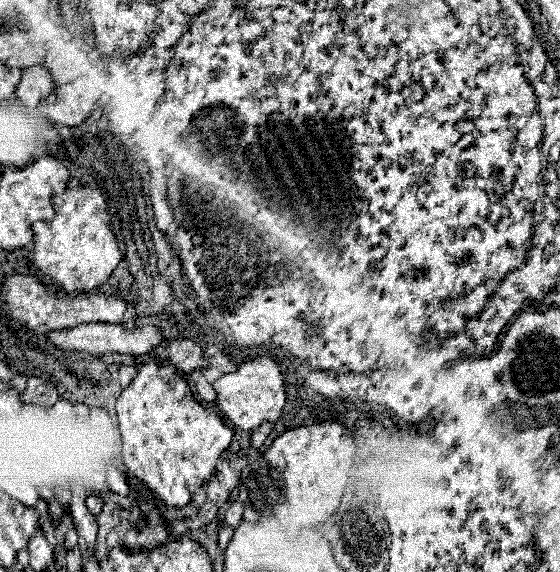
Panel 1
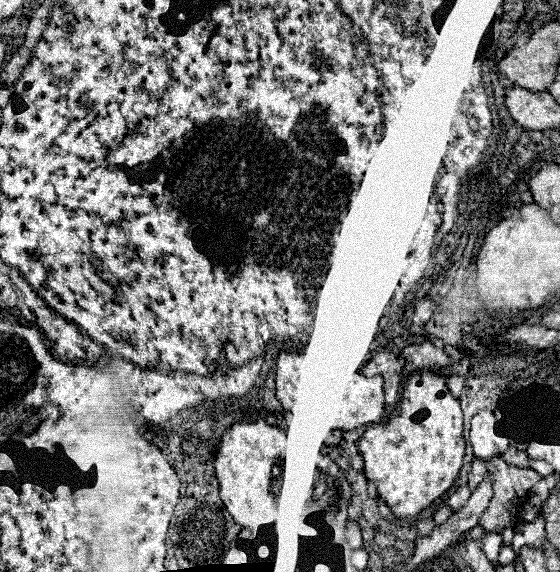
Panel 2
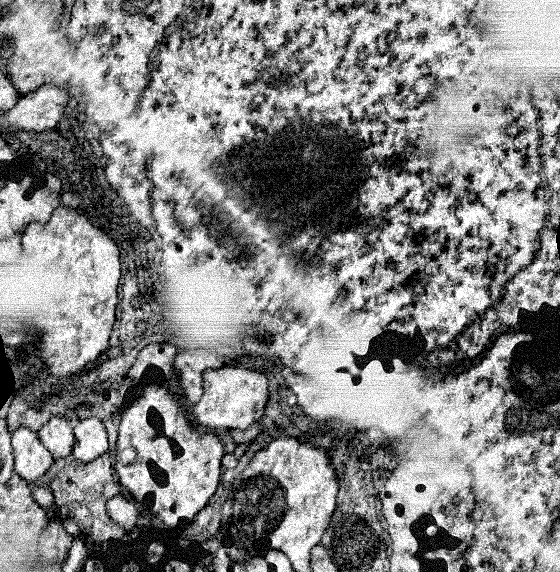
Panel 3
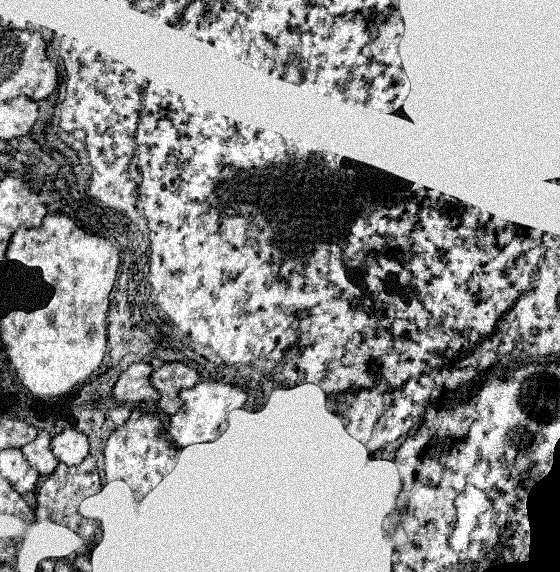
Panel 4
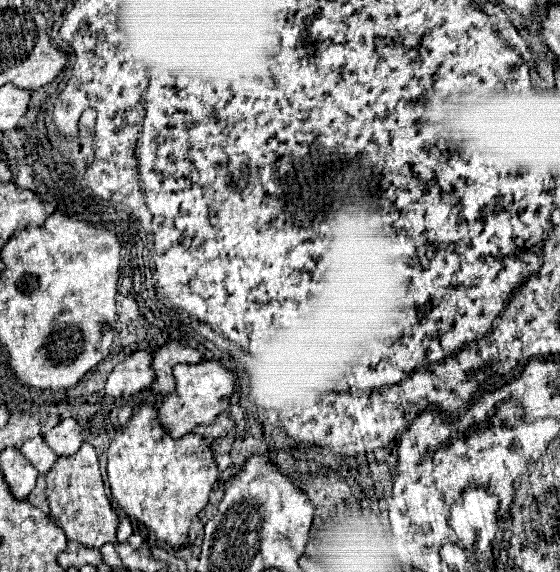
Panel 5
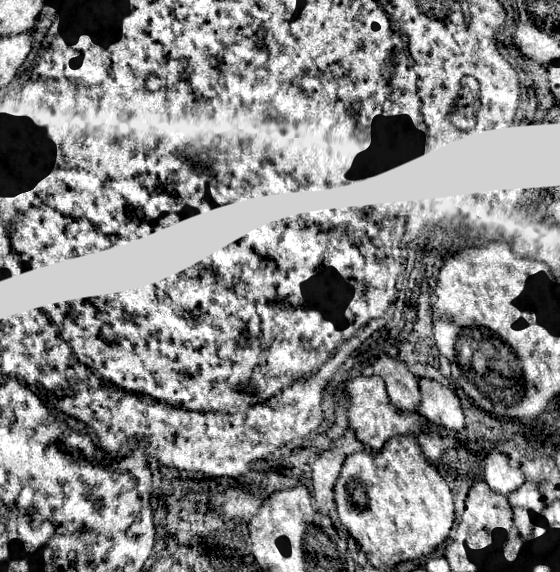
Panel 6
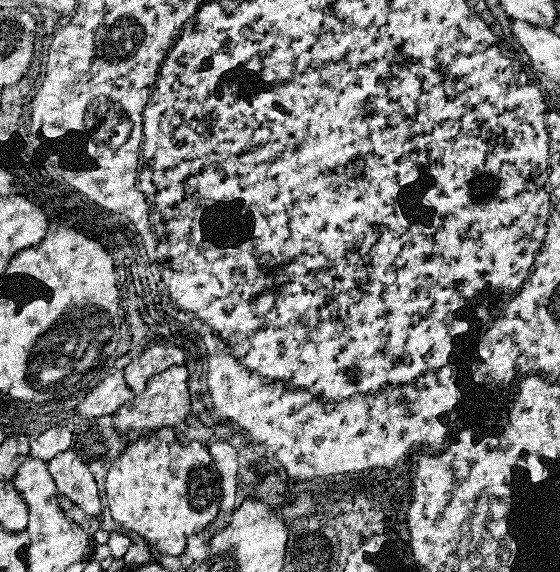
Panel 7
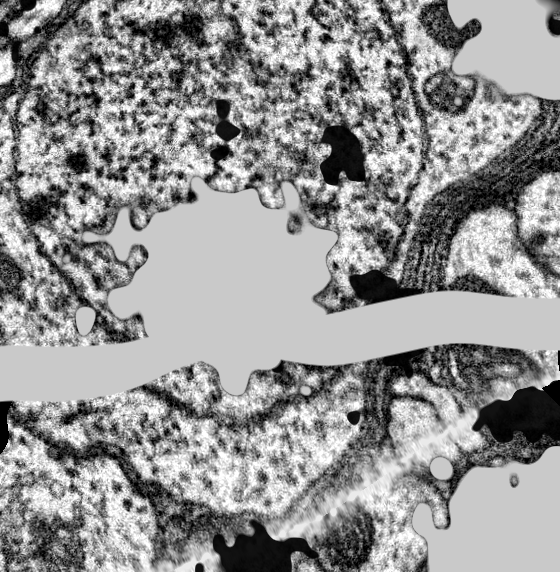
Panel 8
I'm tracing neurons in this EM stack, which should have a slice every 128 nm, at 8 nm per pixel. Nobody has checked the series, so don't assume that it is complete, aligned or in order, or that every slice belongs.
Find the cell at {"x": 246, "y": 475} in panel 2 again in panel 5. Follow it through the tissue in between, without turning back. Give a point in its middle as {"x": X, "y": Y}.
{"x": 264, "y": 524}

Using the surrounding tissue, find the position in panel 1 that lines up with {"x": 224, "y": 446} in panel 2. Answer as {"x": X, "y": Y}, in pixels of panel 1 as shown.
{"x": 336, "y": 452}

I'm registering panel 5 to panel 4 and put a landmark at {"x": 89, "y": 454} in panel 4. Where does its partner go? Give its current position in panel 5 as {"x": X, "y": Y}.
{"x": 94, "y": 441}

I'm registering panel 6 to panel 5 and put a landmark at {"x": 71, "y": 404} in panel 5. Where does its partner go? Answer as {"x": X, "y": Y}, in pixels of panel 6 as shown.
{"x": 486, "y": 429}

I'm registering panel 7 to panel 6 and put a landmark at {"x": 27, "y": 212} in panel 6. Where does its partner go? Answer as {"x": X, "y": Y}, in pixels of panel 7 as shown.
{"x": 517, "y": 235}

